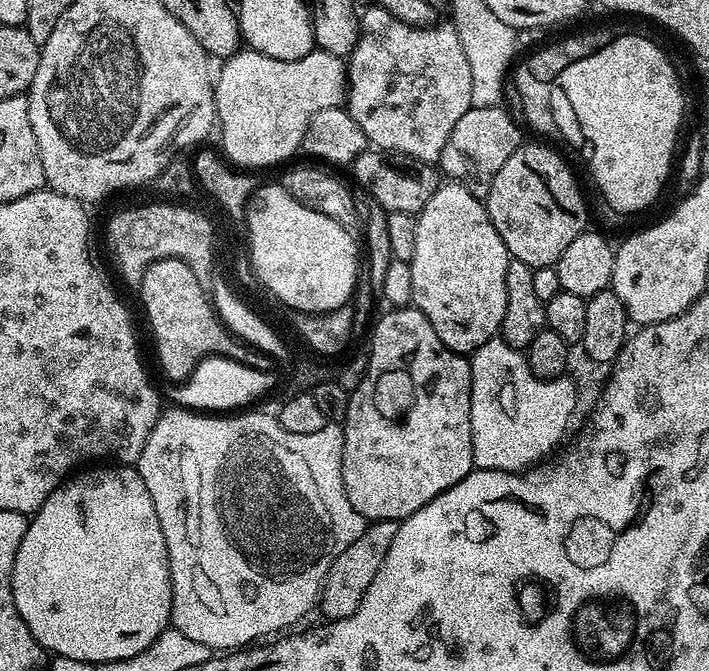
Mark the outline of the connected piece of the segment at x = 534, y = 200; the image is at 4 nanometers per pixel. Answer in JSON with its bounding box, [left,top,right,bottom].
[486,143,588,268]

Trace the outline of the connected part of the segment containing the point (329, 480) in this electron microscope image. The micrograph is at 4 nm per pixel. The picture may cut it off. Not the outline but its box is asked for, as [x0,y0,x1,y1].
[134,406,366,650]

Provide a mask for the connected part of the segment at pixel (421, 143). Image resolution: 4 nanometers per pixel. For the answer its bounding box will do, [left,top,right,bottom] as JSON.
[346,6,472,165]

